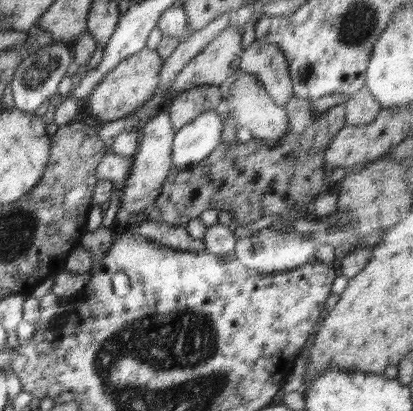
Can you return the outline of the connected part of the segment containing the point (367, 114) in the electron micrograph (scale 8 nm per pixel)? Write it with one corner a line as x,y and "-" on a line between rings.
365,86
344,102
346,126
371,124
383,108

